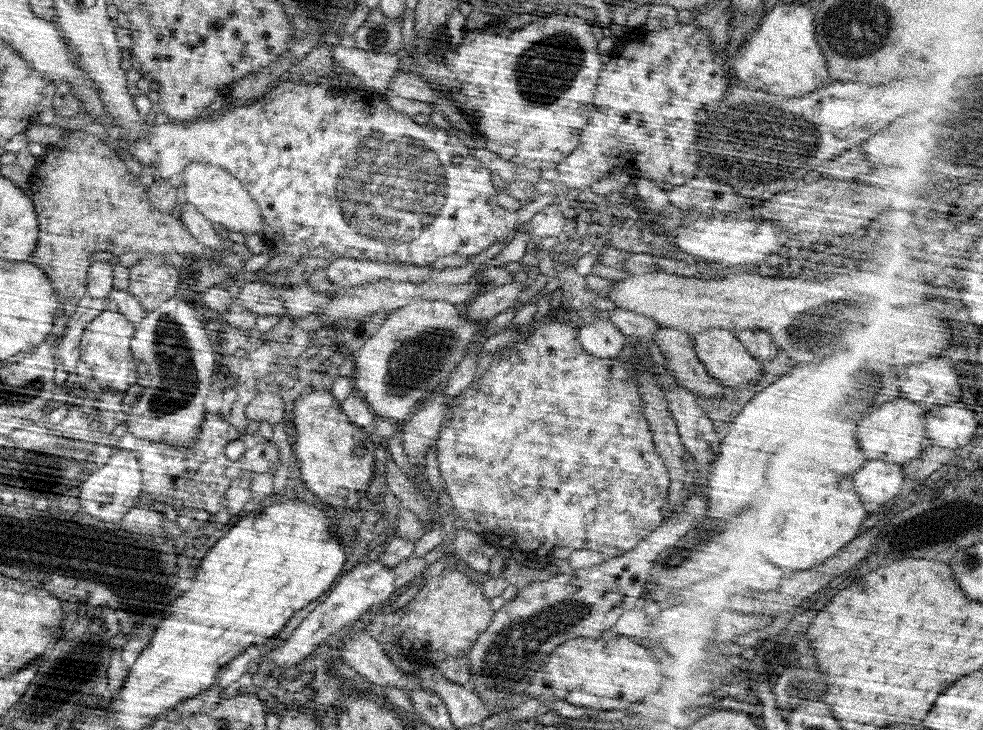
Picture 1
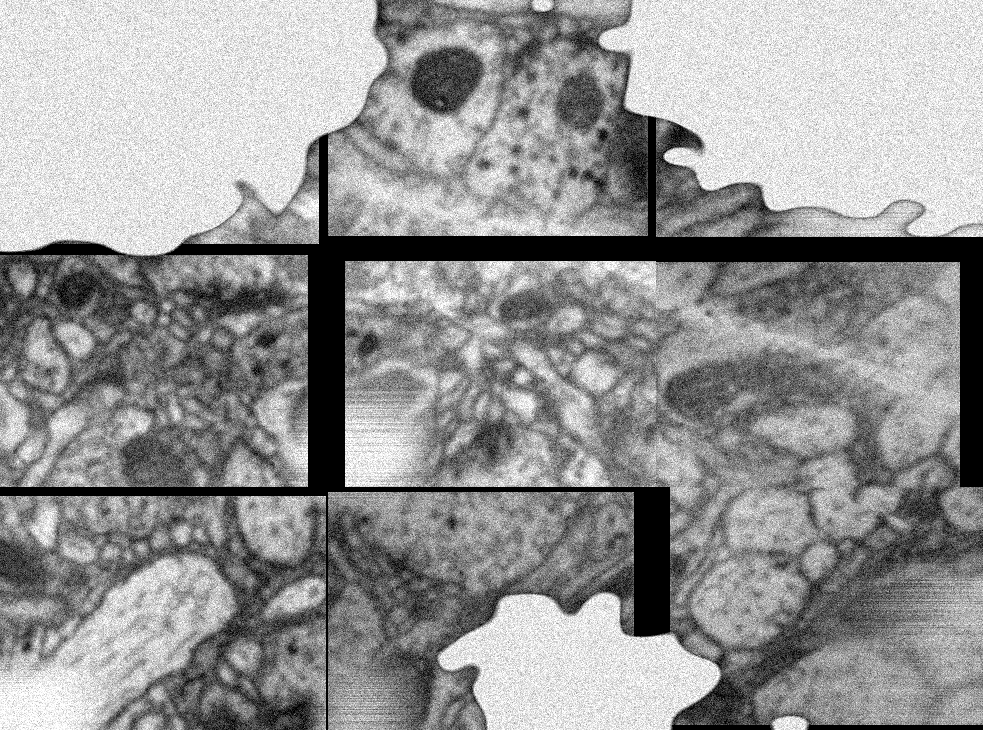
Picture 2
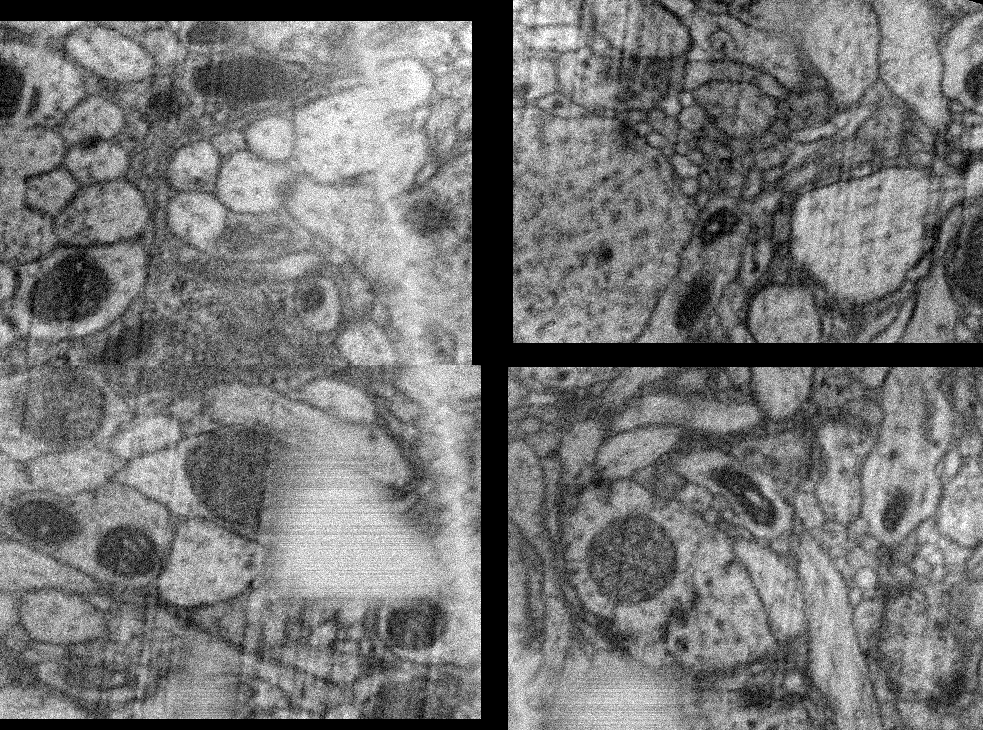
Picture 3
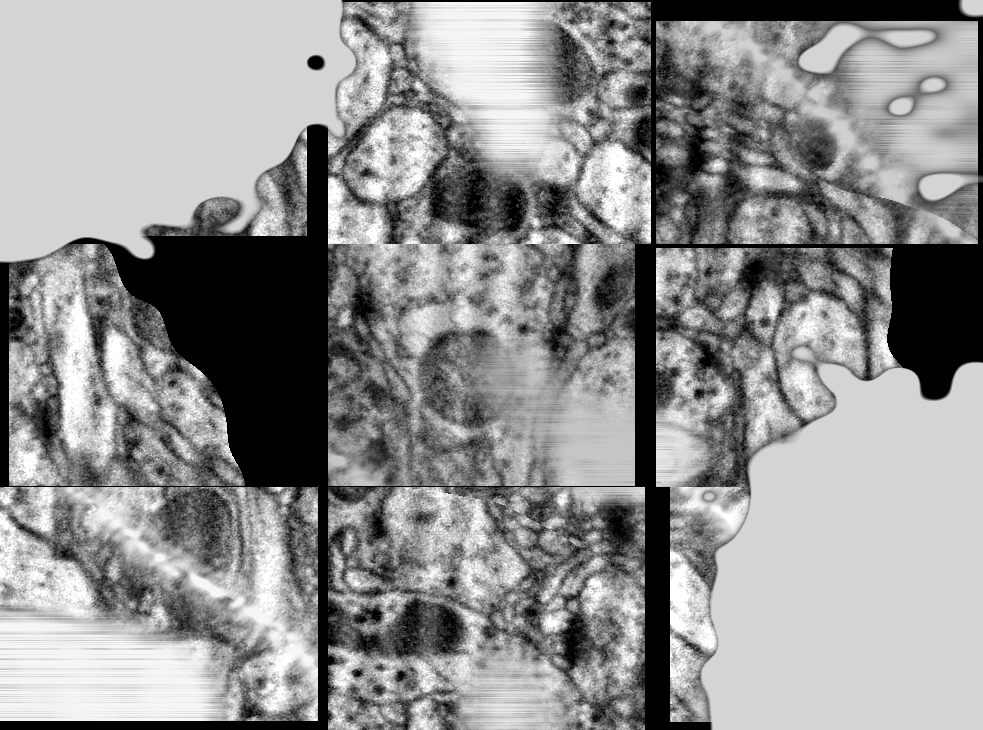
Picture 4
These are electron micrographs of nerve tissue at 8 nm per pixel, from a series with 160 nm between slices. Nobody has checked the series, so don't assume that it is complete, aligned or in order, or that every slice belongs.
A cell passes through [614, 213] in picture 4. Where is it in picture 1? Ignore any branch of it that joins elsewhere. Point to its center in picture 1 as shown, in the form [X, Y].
[824, 513]

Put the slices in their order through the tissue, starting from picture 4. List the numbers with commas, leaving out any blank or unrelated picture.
4, 2, 1, 3

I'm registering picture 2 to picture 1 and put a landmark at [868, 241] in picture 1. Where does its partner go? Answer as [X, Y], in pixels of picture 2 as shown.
[736, 307]

